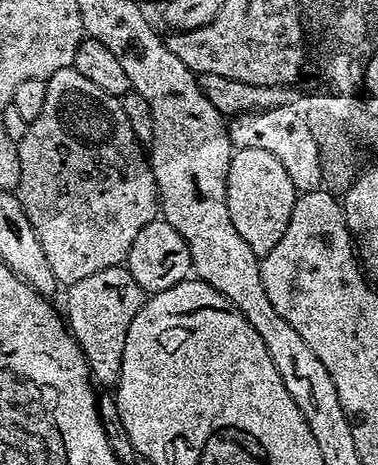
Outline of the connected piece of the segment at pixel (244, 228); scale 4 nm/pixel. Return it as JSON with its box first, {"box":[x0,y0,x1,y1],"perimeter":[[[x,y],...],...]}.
{"box":[227,149,297,255],"perimeter":[[[238,149],[232,154],[227,178],[229,217],[255,255],[267,255],[281,241],[296,198],[297,192],[293,181],[289,181],[289,173],[285,173],[285,165],[273,153],[265,153],[265,149]]]}

